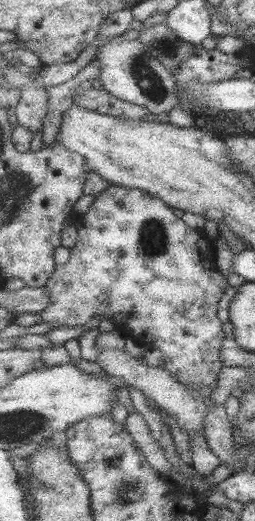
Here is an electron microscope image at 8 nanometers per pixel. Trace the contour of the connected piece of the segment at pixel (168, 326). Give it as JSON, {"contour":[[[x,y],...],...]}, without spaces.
{"contour":[[[111,185],[106,191],[103,191],[89,207],[89,211],[83,216],[83,228],[81,228],[81,238],[79,238],[79,244],[75,245],[73,249],[70,249],[70,259],[66,264],[58,265],[55,273],[49,279],[49,283],[45,286],[45,292],[47,296],[51,298],[51,305],[42,314],[43,322],[47,322],[57,328],[57,326],[79,326],[89,322],[94,316],[100,315],[113,321],[115,320],[119,324],[129,324],[131,320],[139,320],[141,324],[147,320],[151,322],[153,318],[159,318],[159,322],[165,322],[165,324],[151,324],[151,334],[157,334],[157,338],[161,338],[163,334],[167,334],[167,338],[179,338],[179,340],[151,340],[151,342],[139,342],[143,346],[152,346],[153,349],[157,348],[163,354],[165,354],[165,364],[162,368],[167,372],[174,375],[174,377],[181,382],[181,384],[192,387],[193,389],[201,390],[200,395],[204,401],[208,401],[207,397],[211,392],[216,389],[219,371],[224,367],[222,361],[222,348],[224,342],[229,335],[223,333],[223,322],[217,318],[217,310],[219,310],[219,302],[221,302],[221,296],[225,292],[225,288],[229,286],[229,282],[225,280],[225,276],[221,275],[221,272],[217,272],[217,266],[215,266],[215,276],[205,268],[205,260],[201,258],[201,240],[203,236],[197,234],[197,229],[189,228],[181,218],[177,218],[175,209],[169,206],[165,201],[158,196],[150,196],[147,192],[141,192],[140,190],[132,190],[130,187]]]}

